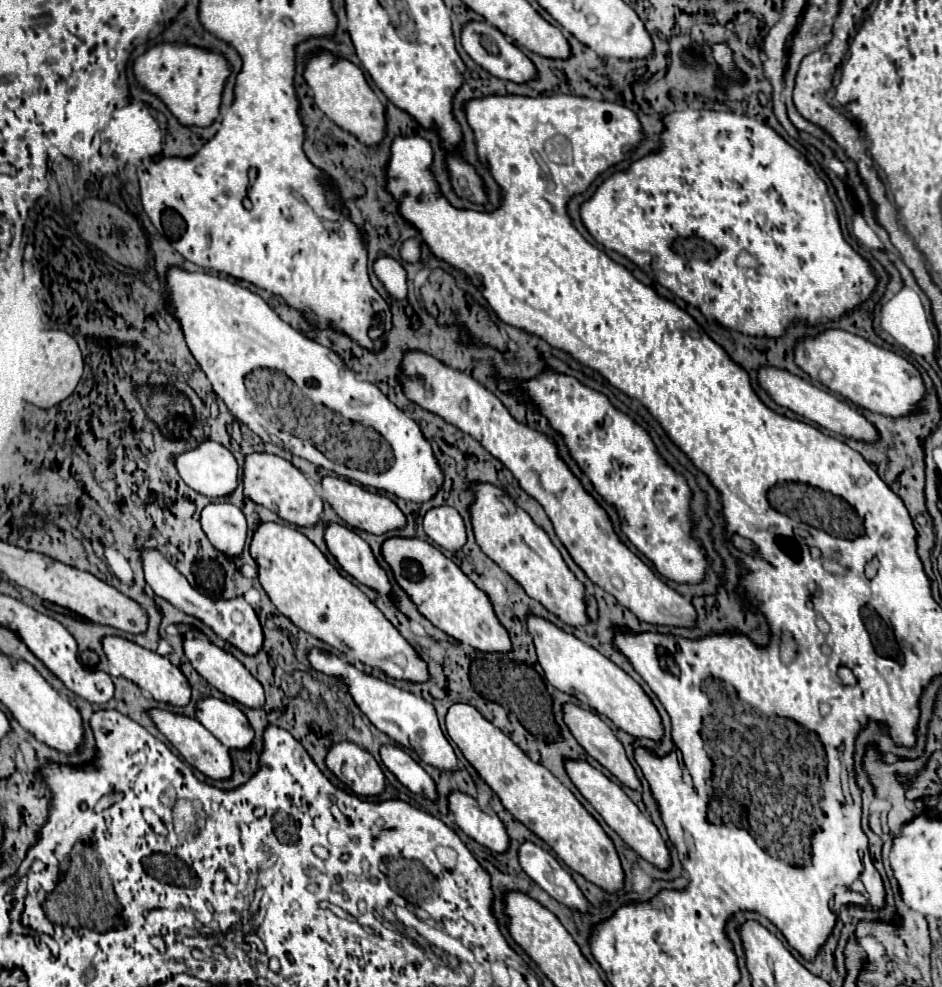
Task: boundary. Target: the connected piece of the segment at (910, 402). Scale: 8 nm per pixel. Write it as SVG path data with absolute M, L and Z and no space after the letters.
M826 330L816 338L808 338L796 346L796 364L816 382L824 384L834 394L840 394L842 398L850 400L852 404L866 408L876 414L884 416L910 416L912 412L918 412L918 404L924 400L926 386L922 382L920 372L902 356L898 356L892 350L884 350L860 336L854 336L846 330Z

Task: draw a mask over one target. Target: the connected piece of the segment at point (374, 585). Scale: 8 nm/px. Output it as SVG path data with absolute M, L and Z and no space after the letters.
M328 524L326 544L338 564L360 584L392 598L392 584L384 568L378 564L372 548L350 528L340 524Z

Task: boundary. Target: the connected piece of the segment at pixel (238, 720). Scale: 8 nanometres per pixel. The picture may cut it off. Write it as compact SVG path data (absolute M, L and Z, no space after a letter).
M206 698L198 702L198 722L202 722L224 746L248 750L254 742L254 730L244 712L224 700Z

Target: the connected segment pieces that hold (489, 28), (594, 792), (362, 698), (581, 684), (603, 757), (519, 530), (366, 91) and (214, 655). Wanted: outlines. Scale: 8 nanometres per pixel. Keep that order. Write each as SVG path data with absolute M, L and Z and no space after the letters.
M468 22L462 30L462 46L478 66L492 72L492 76L496 76L496 78L512 80L516 84L524 84L528 80L536 78L536 66L532 64L532 60L514 42L506 40L504 34L498 28L494 28L492 24Z
M566 760L566 770L568 770L568 776L572 778L572 782L576 784L576 788L582 792L582 796L602 814L604 822L638 854L642 856L644 860L648 860L650 864L654 864L656 868L660 870L668 870L672 866L672 860L670 860L670 850L664 842L664 838L660 836L658 828L654 826L654 822L644 816L638 806L624 794L624 790L614 784L612 780L608 780L602 772L598 772L596 768L592 768L590 764L586 762L580 762L580 760Z
M312 650L310 652L310 664L312 664L312 668L316 668L324 674L342 678L348 684L350 694L352 694L354 702L358 704L358 708L388 738L392 738L394 742L398 742L404 748L414 750L426 764L438 768L442 772L450 774L450 772L460 770L458 756L456 756L450 740L444 736L444 732L440 728L440 722L438 722L438 716L436 716L436 710L430 702L426 702L424 698L418 698L418 696L414 696L406 690L400 690L392 684L386 684L386 682L382 682L374 676L368 676L360 668L356 668L356 666L340 660L338 656L334 656L330 652L324 652L324 650Z
M528 616L528 630L534 636L534 646L544 676L556 690L576 696L582 704L610 718L620 730L634 738L650 738L654 742L662 740L664 724L656 706L640 688L640 684L632 680L622 668L618 668L614 662L610 662L606 656L602 656L598 650L584 644L576 636L556 628L548 620Z
M564 704L562 710L564 710L564 720L566 720L570 732L574 734L574 738L578 740L578 744L580 744L594 760L598 760L606 770L610 770L624 786L628 786L628 788L632 788L632 790L638 790L642 784L640 784L640 780L638 780L638 776L636 776L636 770L634 770L634 766L630 764L630 760L628 760L628 756L626 756L626 752L624 752L624 746L622 746L620 740L614 736L614 732L610 730L610 726L608 726L606 722L602 722L598 714L592 714L590 710L584 710L584 708L576 706L576 704Z
M476 484L476 502L470 506L472 526L478 546L500 568L504 568L526 594L540 602L548 612L558 616L568 626L588 626L586 614L586 586L574 576L574 572L562 560L560 550L552 544L548 534L532 522L532 518L516 506L516 502L500 488L492 484Z
M320 54L306 62L304 78L314 92L316 106L340 128L344 128L346 132L352 132L352 136L356 136L356 140L364 140L364 144L380 144L384 140L386 108L370 90L358 66L354 66L352 62L344 58L336 58L332 54Z
M186 638L184 640L184 652L186 652L186 658L190 660L190 664L194 666L194 670L200 676L204 676L222 694L226 694L228 698L232 698L238 704L248 706L248 708L262 708L264 706L264 700L266 698L264 698L262 684L230 652L224 652L222 648L210 644L204 638Z

